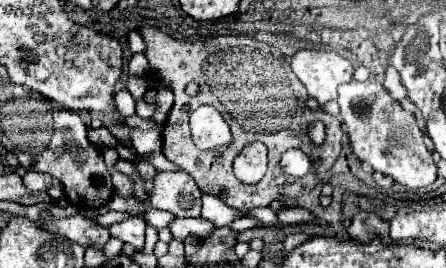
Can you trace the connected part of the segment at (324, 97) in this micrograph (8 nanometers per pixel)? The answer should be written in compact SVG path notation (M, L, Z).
M302 49L290 59L292 71L304 83L310 97L314 97L320 107L338 97L338 87L348 83L354 75L354 67L348 59L334 51Z

